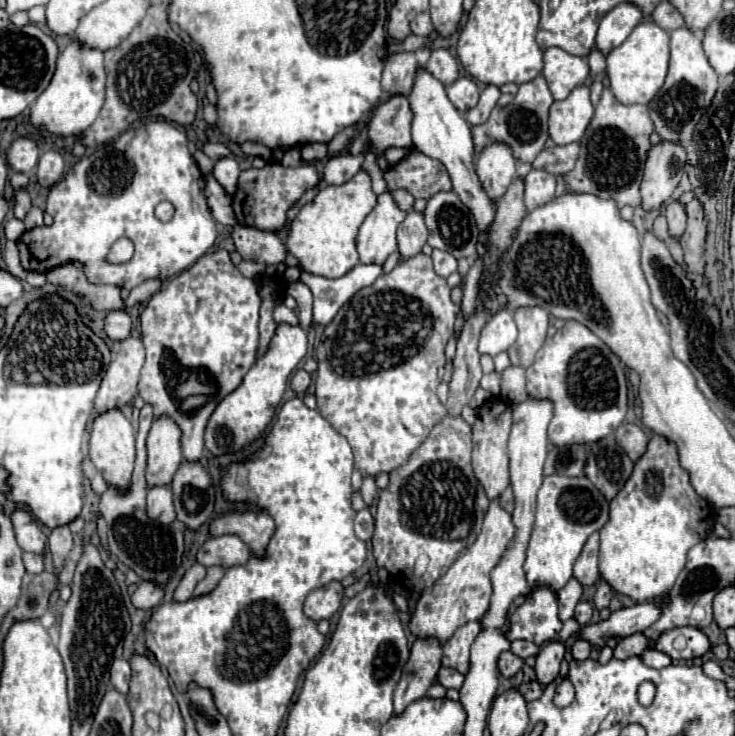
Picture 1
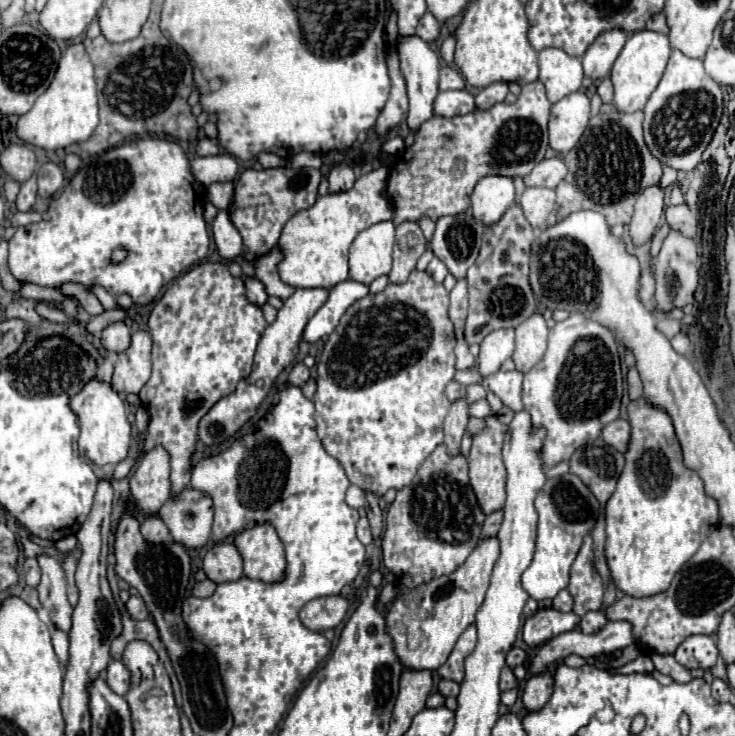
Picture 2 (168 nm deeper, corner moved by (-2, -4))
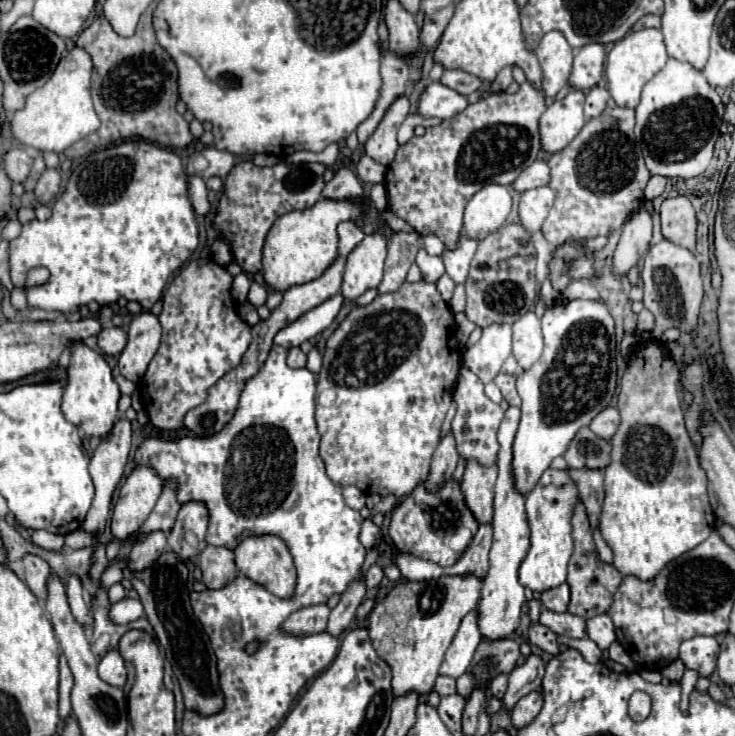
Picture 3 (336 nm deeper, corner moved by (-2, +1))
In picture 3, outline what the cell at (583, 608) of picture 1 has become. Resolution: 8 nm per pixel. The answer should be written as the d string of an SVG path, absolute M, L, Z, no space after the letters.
M596 615L592 619L586 621L588 625L588 637L600 647L600 649L608 649L614 641L616 641L616 631L614 631L614 623L608 615Z

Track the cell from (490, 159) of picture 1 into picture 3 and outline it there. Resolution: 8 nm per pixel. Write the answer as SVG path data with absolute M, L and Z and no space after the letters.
M486 185L466 205L464 229L470 239L484 239L496 233L512 207L510 189L504 185Z

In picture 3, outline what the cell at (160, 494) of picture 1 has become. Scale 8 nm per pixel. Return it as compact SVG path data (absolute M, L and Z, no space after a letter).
M154 531L142 543L136 543L128 555L128 569L144 571L156 563L156 559L166 551L166 533Z

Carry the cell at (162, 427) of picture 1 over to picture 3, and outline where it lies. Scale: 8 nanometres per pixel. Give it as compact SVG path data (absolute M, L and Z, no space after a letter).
M136 467L120 489L118 501L112 513L112 535L118 541L126 541L134 535L144 519L152 513L162 493L162 479L152 467Z

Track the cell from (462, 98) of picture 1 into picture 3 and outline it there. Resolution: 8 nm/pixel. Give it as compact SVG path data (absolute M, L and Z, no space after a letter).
M430 83L420 95L418 101L418 113L428 119L428 117L440 117L440 119L450 119L464 111L468 107L466 97L456 93L454 89L442 85L442 83Z

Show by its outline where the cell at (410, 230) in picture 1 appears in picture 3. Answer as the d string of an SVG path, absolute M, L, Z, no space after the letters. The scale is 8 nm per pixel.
M396 233L396 237L390 241L390 247L388 247L384 279L378 285L380 295L400 289L400 285L406 279L408 267L416 259L418 249L420 249L420 235L418 233Z

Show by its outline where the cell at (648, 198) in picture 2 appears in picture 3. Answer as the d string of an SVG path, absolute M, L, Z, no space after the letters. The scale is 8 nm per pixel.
M640 207L626 219L620 243L612 255L612 271L618 279L628 275L628 271L648 251L650 239L652 239L652 217Z

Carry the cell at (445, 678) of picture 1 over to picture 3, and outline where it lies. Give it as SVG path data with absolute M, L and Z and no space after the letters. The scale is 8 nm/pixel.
M438 677L436 679L436 683L434 683L434 691L438 693L438 695L454 695L456 693L456 679L452 679L452 677Z

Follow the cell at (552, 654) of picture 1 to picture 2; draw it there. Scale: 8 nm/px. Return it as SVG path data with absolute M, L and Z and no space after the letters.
M550 670L530 676L524 688L524 696L522 696L524 706L528 710L540 710L550 700L552 688L554 688L554 676Z

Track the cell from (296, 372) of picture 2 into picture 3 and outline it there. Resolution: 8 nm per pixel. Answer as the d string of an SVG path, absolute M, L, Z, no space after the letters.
M300 347L288 349L288 365L290 367L306 367L306 353Z

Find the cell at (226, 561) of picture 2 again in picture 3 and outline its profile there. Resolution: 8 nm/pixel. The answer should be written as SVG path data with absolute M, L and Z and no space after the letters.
M208 545L200 553L200 569L204 575L204 585L208 589L220 589L236 579L238 571L234 565L234 553L224 547Z

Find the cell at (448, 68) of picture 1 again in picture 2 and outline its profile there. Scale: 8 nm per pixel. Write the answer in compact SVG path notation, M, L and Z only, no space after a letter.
M442 66L440 68L440 90L460 90L460 88L464 88L462 76L454 68Z

